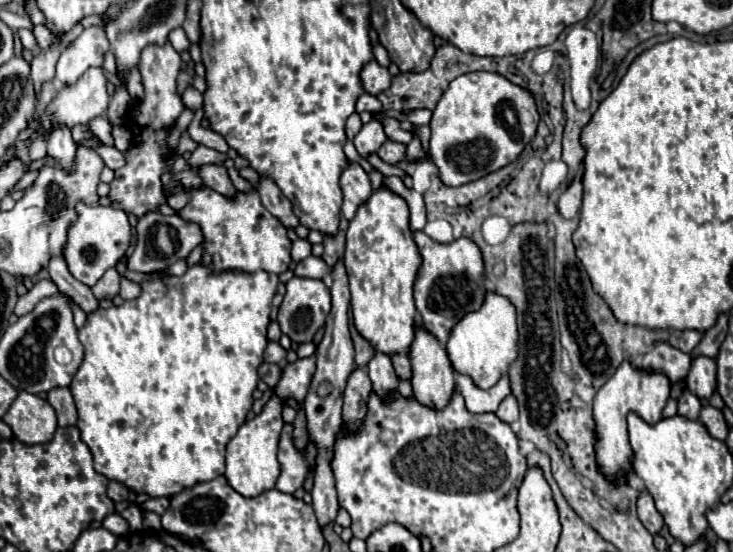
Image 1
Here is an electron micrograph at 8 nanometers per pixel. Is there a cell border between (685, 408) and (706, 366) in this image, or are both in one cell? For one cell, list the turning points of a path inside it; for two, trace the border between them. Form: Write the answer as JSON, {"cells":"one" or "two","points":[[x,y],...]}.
{"cells":"two","points":[[685,388],[690,389],[691,392],[694,392],[695,396],[698,396],[700,398],[700,401],[703,402]]}

